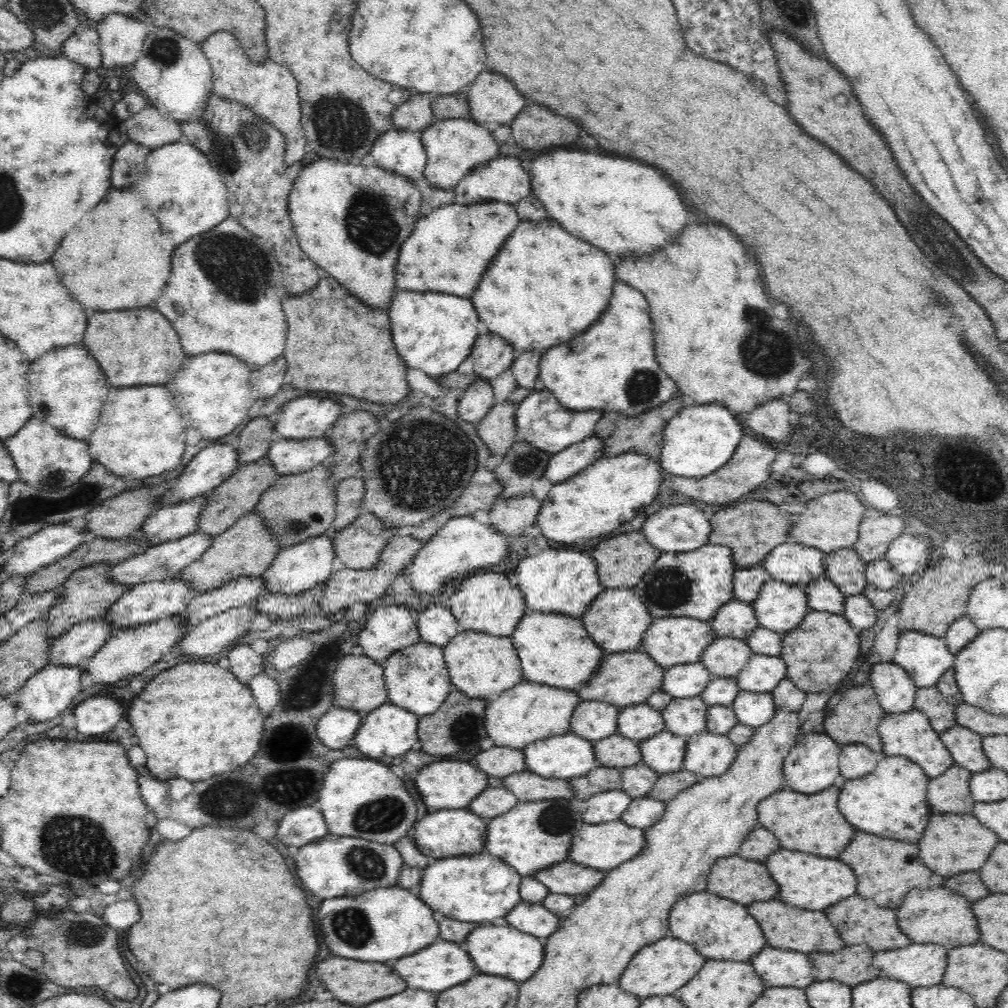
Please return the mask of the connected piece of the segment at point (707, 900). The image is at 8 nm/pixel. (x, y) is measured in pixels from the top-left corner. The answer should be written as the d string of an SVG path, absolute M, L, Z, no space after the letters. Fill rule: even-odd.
M696 892L692 896L682 897L670 910L670 932L678 938L690 938L684 940L688 944L694 944L696 950L706 958L716 960L750 960L754 952L758 952L762 946L766 946L764 934L758 926L758 922L746 912L742 904L734 904L733 900L714 896L710 892Z

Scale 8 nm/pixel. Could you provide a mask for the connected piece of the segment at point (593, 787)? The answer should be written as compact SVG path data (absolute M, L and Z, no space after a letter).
M599 765L584 776L577 776L568 781L575 800L584 801L599 792L622 789L620 769Z

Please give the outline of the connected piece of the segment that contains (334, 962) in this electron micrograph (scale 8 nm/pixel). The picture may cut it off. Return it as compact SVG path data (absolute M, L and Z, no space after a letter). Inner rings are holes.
M330 958L320 964L316 964L316 978L326 984L326 990L332 992L334 1000L346 1002L350 1006L364 1006L368 1002L394 996L402 990L406 990L406 982L386 964L368 964L360 960L342 960L342 958Z

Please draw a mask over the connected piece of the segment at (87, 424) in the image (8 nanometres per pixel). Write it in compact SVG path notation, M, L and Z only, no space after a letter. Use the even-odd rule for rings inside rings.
M80 344L46 352L38 360L34 360L30 368L28 392L30 404L34 406L34 416L58 428L64 436L86 440L94 432L98 416L102 414L108 384L98 362Z

